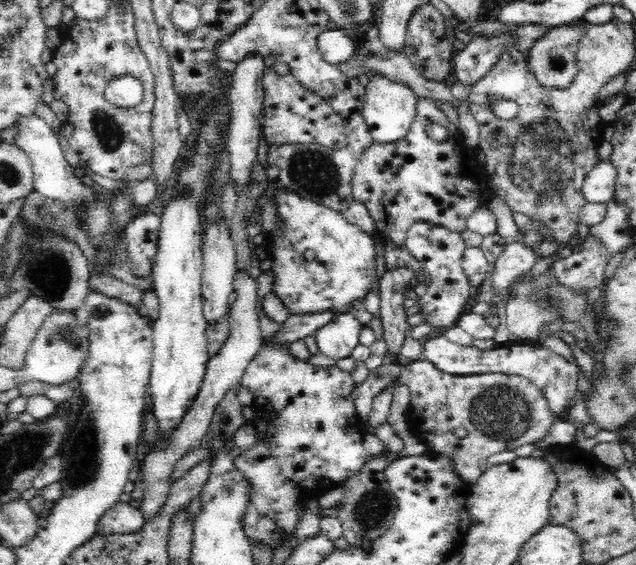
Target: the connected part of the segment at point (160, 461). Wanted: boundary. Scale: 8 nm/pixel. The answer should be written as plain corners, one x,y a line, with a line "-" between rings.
236,269
232,285
237,293
237,298
230,305
228,316
226,317
230,324
229,338
219,349
219,352
208,360
199,392
195,396
195,400
192,400
189,410
183,415
181,424
173,429
173,434
167,440
161,440
157,444
155,452
145,456
141,483
144,489
144,496
142,500
136,502
136,506
143,514
145,522
149,522
151,518
155,518
162,512
162,507
165,505
172,488
174,465
180,459
183,459
185,454
202,444
212,424
211,420
213,420
213,414
217,404
219,404
219,400
227,394
227,390
241,385
243,374
245,374
244,370
249,366
249,362
253,360
253,357
263,345
263,335
261,335
259,314
257,313
257,290
259,290
257,279
253,279
249,271

